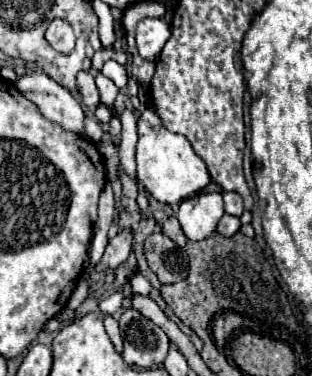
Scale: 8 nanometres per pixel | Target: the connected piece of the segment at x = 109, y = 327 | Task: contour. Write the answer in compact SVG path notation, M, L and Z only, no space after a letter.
M104 315L104 325L106 325L106 331L112 339L112 343L116 345L118 353L122 351L122 337L120 337L120 327L118 327L118 321L112 317L112 315Z

